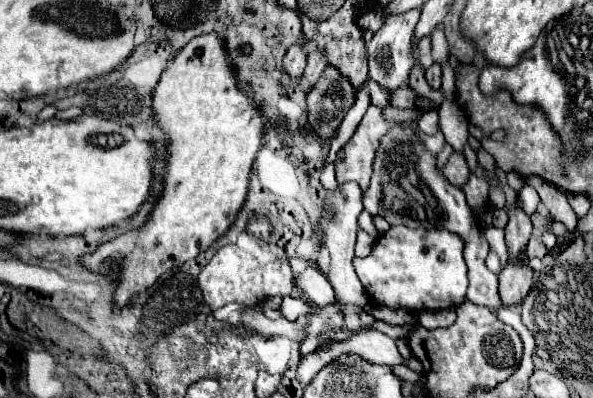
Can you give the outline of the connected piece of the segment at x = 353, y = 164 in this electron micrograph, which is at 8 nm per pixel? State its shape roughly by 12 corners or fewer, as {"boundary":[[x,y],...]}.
{"boundary":[[360,122],[336,156],[338,184],[366,194],[374,166],[374,132]]}

